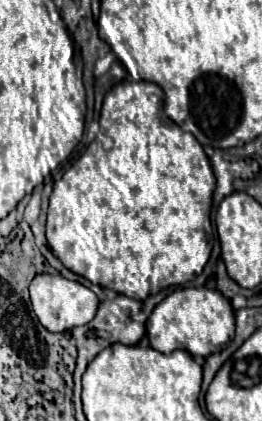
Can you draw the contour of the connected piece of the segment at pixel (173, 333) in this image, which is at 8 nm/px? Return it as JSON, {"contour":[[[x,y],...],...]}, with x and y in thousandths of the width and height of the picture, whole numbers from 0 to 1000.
{"contour":[[[679,684],[656,689],[557,760],[557,798],[603,836],[710,831],[740,850],[786,850],[847,831],[893,803],[893,732],[832,689],[794,684]]]}

